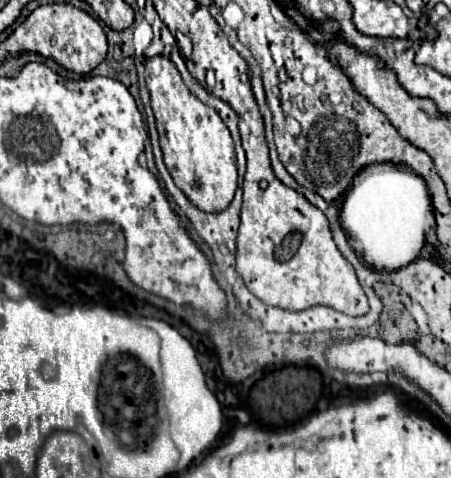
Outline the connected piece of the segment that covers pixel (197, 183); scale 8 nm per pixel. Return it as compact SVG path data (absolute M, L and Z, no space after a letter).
M167 57L149 59L145 65L145 79L157 119L163 159L175 185L201 211L225 211L237 189L235 147L227 125L213 107L207 107L197 97L193 97L177 67Z

